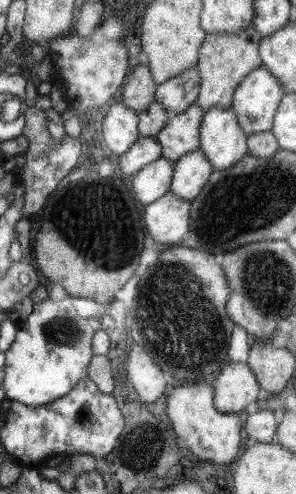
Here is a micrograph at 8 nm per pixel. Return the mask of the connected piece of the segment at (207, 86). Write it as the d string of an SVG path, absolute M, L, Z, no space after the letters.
M253 26L246 27L244 31L236 35L206 35L199 49L197 62L200 75L199 97L195 99L196 105L202 112L208 111L210 107L227 107L231 105L232 96L236 87L250 74L252 70L263 65L259 55L259 43L262 38Z

